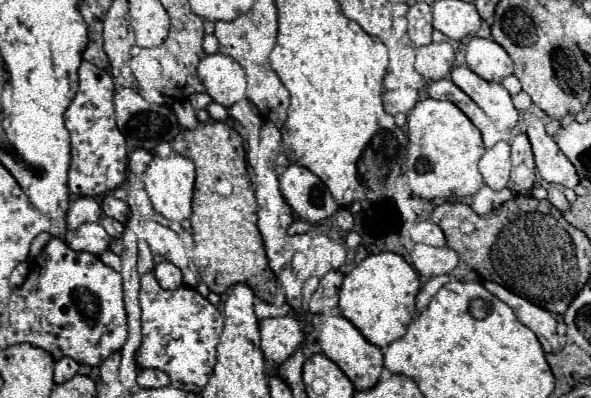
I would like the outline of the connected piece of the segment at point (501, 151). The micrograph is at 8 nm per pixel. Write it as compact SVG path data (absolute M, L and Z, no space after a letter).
M497 142L493 148L485 150L485 154L479 160L479 172L483 176L483 182L491 190L503 190L509 180L509 144Z

